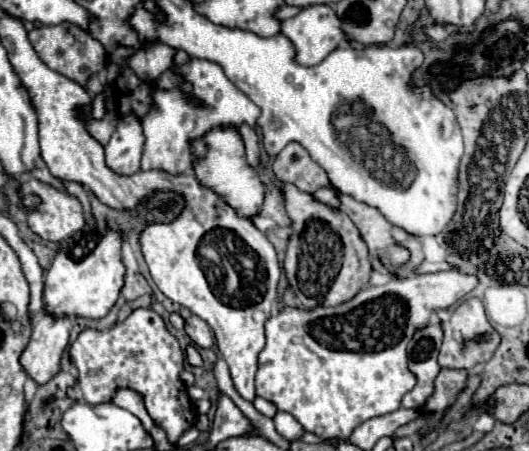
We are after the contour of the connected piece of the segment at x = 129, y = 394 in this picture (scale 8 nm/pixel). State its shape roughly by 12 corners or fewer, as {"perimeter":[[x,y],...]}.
{"perimeter":[[117,389],[111,403],[131,411],[147,431],[153,419],[143,397],[133,389]]}

